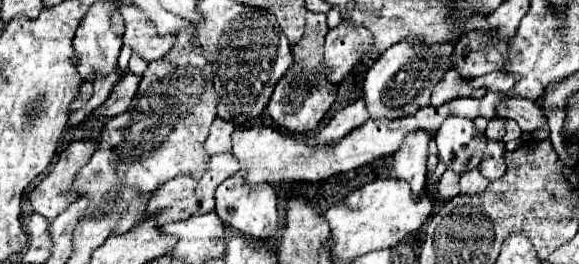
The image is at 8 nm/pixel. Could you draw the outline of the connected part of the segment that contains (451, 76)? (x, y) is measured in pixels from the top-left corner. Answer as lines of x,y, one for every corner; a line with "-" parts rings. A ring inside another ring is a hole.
450,69
446,71
444,79
434,85
430,105
442,105
444,101
458,99
458,97
482,97
482,95
486,95
486,89
474,89
470,79
462,79
462,75

